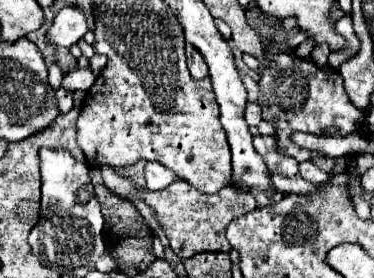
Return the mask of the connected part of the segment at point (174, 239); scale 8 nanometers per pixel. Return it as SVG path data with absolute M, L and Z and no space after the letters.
M100 166L98 172L102 174L102 180L110 192L114 192L126 200L132 200L132 196L138 196L148 206L152 206L156 210L156 214L160 218L160 226L162 226L162 230L166 230L164 234L166 234L166 238L168 238L168 242L178 258L190 258L190 256L200 254L200 252L220 252L220 250L230 252L232 246L228 244L228 240L224 236L228 224L232 220L236 220L236 216L242 216L242 214L252 212L256 208L256 200L250 192L242 192L242 190L232 188L232 186L226 186L216 194L202 194L194 186L190 186L188 182L176 180L170 186L152 192L148 188L138 186L134 180L120 176L116 168L110 168L110 166L102 168Z

